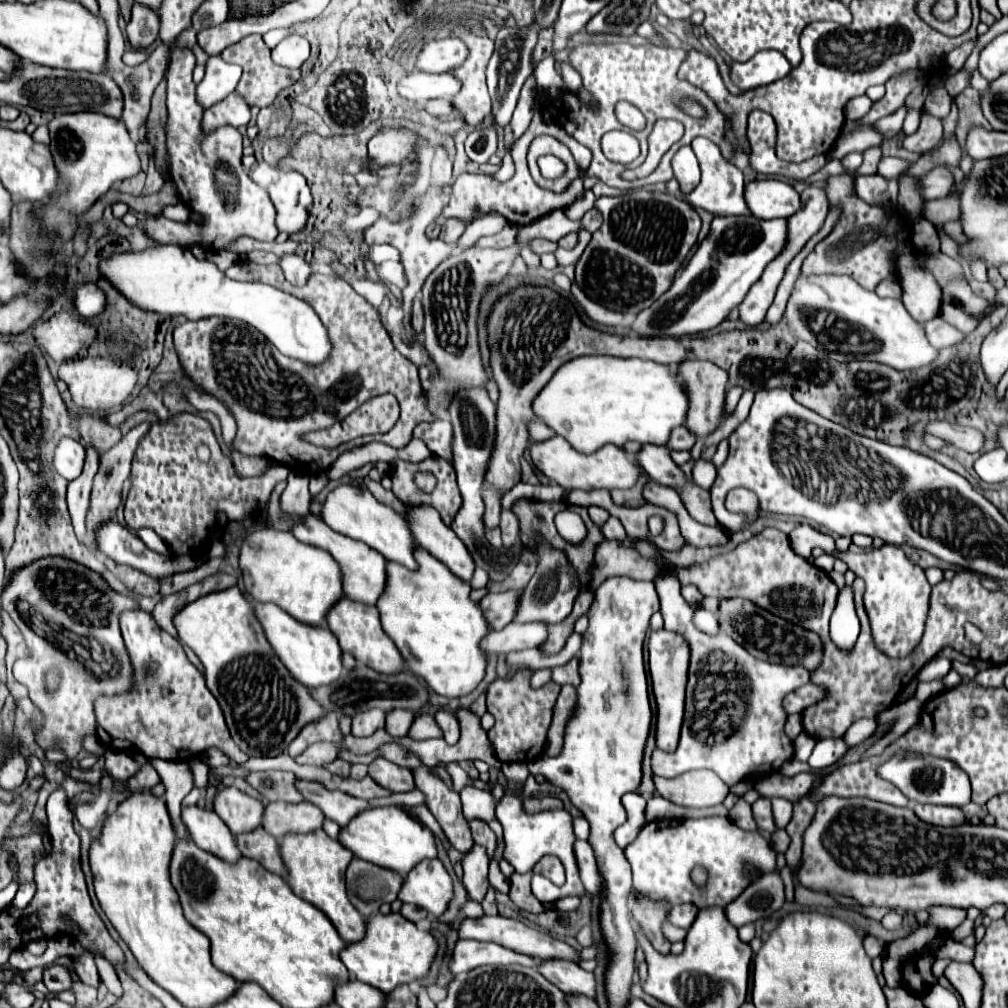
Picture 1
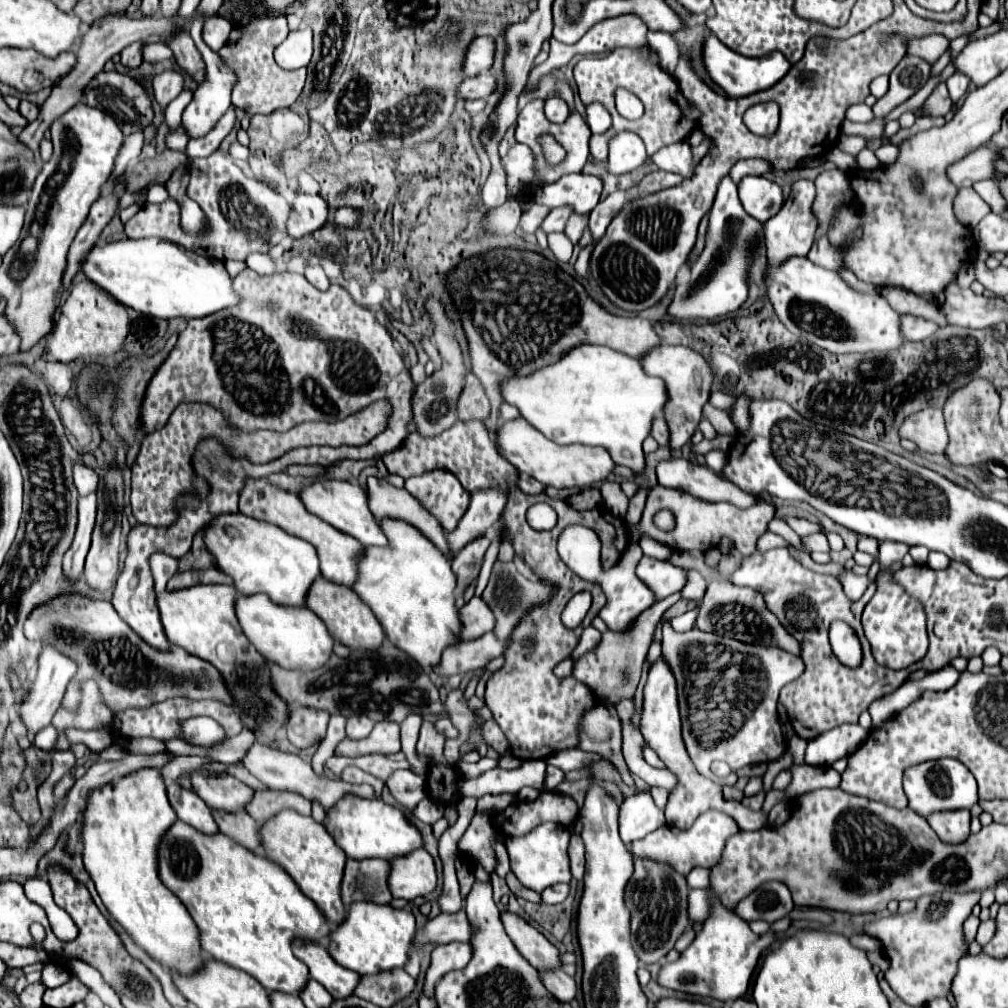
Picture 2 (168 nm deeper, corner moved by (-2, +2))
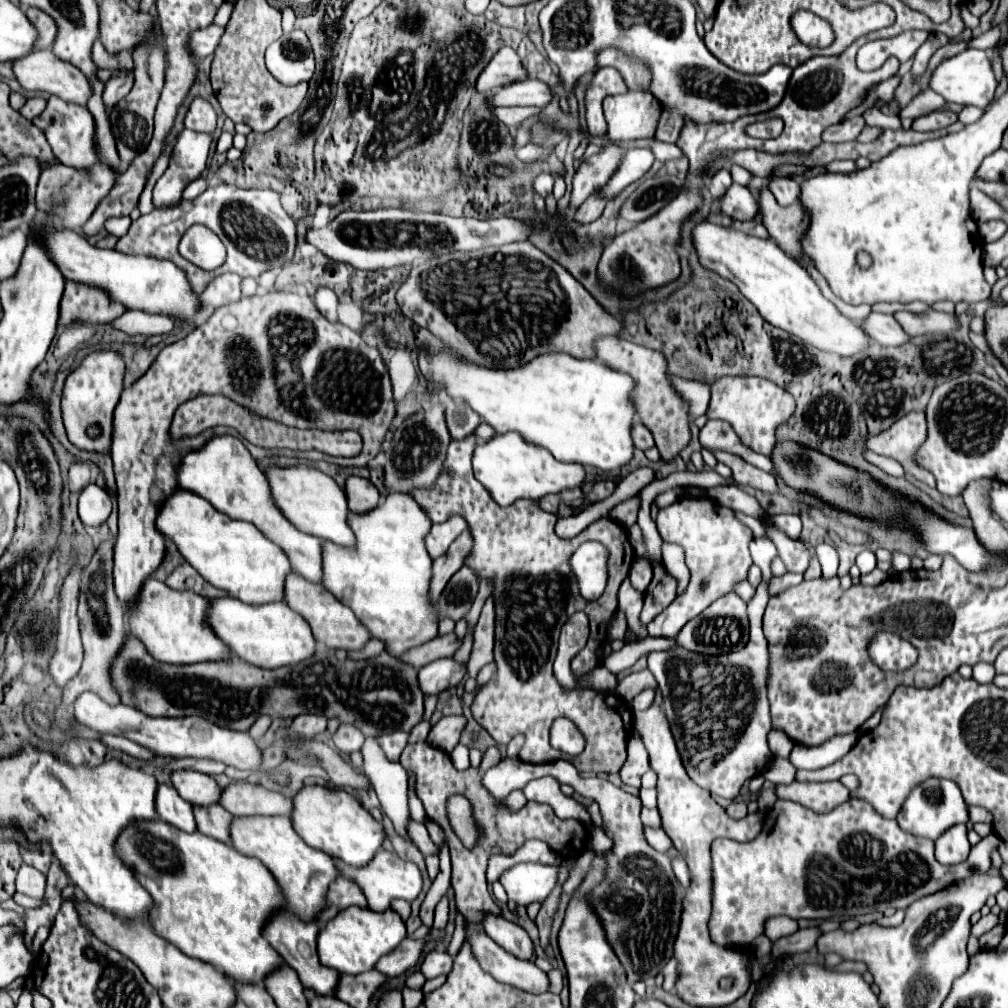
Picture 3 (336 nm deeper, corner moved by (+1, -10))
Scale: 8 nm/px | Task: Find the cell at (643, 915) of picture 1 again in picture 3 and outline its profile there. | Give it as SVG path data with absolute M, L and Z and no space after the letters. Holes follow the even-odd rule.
M504 758L488 768L480 782L494 798L504 798L508 796L508 792L524 788L524 784L528 784L530 780L542 776L552 776L560 784L570 784L580 796L594 798L600 804L604 828L608 836L616 840L616 844L610 852L606 852L606 880L592 890L592 906L596 908L596 914L606 928L608 942L612 944L628 974L628 982L634 984L638 980L654 978L674 956L674 942L678 936L684 904L684 888L672 872L670 858L650 848L644 840L640 822L640 798L616 788L604 778L582 778L574 764L564 758L546 764L528 764L520 758Z

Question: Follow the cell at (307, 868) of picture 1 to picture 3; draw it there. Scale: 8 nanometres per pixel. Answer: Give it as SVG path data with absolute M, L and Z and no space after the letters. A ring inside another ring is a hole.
M250 816L250 818L234 818L232 822L232 846L238 852L250 858L258 858L276 878L282 894L288 902L288 908L304 920L316 920L326 908L326 892L328 886L338 878L338 868L334 858L326 852L308 846L294 830L290 818L286 816Z

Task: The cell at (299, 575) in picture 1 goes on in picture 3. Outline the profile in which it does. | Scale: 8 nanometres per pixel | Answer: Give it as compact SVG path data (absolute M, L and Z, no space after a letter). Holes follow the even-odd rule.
M180 490L162 506L156 526L168 540L176 542L180 554L204 580L226 590L232 598L246 604L284 600L284 580L292 574L292 564L288 562L288 554L282 548L276 548L276 544L270 544L254 524L232 520L194 492Z

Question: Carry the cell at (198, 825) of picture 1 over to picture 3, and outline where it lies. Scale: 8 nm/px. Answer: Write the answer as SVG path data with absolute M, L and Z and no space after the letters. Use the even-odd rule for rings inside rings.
M158 786L156 792L156 812L160 820L184 830L184 832L196 832L196 818L192 804L184 802L180 794L172 786Z

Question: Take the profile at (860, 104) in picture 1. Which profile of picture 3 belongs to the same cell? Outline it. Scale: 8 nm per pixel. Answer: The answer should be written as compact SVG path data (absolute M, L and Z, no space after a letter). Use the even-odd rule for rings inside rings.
M870 108L864 112L864 120L868 126L882 126L882 128L900 128L898 116L888 116L880 112L880 108Z

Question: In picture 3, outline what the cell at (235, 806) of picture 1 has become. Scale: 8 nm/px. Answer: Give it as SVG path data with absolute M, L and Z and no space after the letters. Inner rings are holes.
M190 770L174 772L172 784L178 790L178 794L192 806L208 808L220 802L222 796L222 788L216 784L216 780L202 772L190 772Z

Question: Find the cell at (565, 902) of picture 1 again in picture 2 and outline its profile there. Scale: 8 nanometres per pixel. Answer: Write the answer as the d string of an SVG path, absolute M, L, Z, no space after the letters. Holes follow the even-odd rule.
M553 884L541 892L541 902L545 904L559 904L567 898L569 884Z

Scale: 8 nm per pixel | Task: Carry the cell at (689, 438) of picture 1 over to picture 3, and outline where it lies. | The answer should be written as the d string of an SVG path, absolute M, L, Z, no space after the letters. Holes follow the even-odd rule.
M636 422L634 428L632 428L632 440L634 440L634 446L640 448L640 450L648 450L648 448L654 446L652 432L644 424L640 424L640 422Z

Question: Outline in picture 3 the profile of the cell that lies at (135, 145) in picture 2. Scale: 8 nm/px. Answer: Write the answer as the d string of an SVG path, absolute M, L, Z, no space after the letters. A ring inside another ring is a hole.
M52 162L50 166L44 166L38 182L38 192L36 192L36 206L40 212L52 212L60 218L60 222L70 228L78 230L96 210L100 200L114 188L114 182L120 174L110 168L108 164L96 164L88 174L78 172L76 168L64 166L60 162Z

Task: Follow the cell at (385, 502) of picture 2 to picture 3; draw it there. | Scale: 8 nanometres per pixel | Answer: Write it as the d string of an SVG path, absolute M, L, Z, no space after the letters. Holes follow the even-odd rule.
M350 476L346 480L346 496L348 496L348 508L354 514L366 514L378 506L378 490L370 480Z

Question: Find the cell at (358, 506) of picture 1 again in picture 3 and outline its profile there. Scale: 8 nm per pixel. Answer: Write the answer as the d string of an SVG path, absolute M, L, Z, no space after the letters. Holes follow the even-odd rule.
M308 466L268 468L268 482L270 482L276 506L292 524L296 524L298 530L318 536L322 540L330 540L338 546L356 544L356 536L352 528L348 528L350 508L348 508L346 494L330 476Z

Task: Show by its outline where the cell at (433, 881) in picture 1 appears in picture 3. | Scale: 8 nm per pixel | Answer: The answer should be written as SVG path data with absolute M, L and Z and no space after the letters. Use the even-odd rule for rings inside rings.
M380 850L374 856L372 864L366 864L362 868L352 868L352 866L340 862L340 860L336 860L336 866L338 866L338 870L344 876L352 878L354 882L358 882L358 886L366 894L368 908L374 910L374 912L384 912L392 904L392 900L396 900L396 898L402 898L406 902L412 902L422 892L422 872L420 872L420 868L414 862L410 862L410 860L402 860L396 852Z

